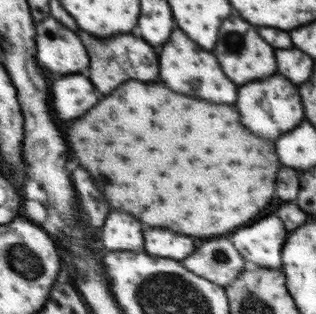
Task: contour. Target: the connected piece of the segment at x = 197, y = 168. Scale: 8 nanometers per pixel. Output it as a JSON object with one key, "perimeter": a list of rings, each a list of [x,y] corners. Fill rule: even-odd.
{"perimeter":[[[128,82],[122,90],[116,88],[106,96],[88,116],[68,128],[68,140],[72,140],[74,158],[104,184],[112,208],[132,212],[140,216],[148,226],[172,228],[174,232],[184,232],[188,236],[222,236],[232,232],[246,222],[258,218],[258,214],[270,204],[276,190],[276,174],[280,170],[280,160],[272,140],[262,140],[254,136],[246,126],[240,124],[240,114],[228,104],[210,104],[200,98],[190,98],[176,94],[164,84],[144,84]]]}

